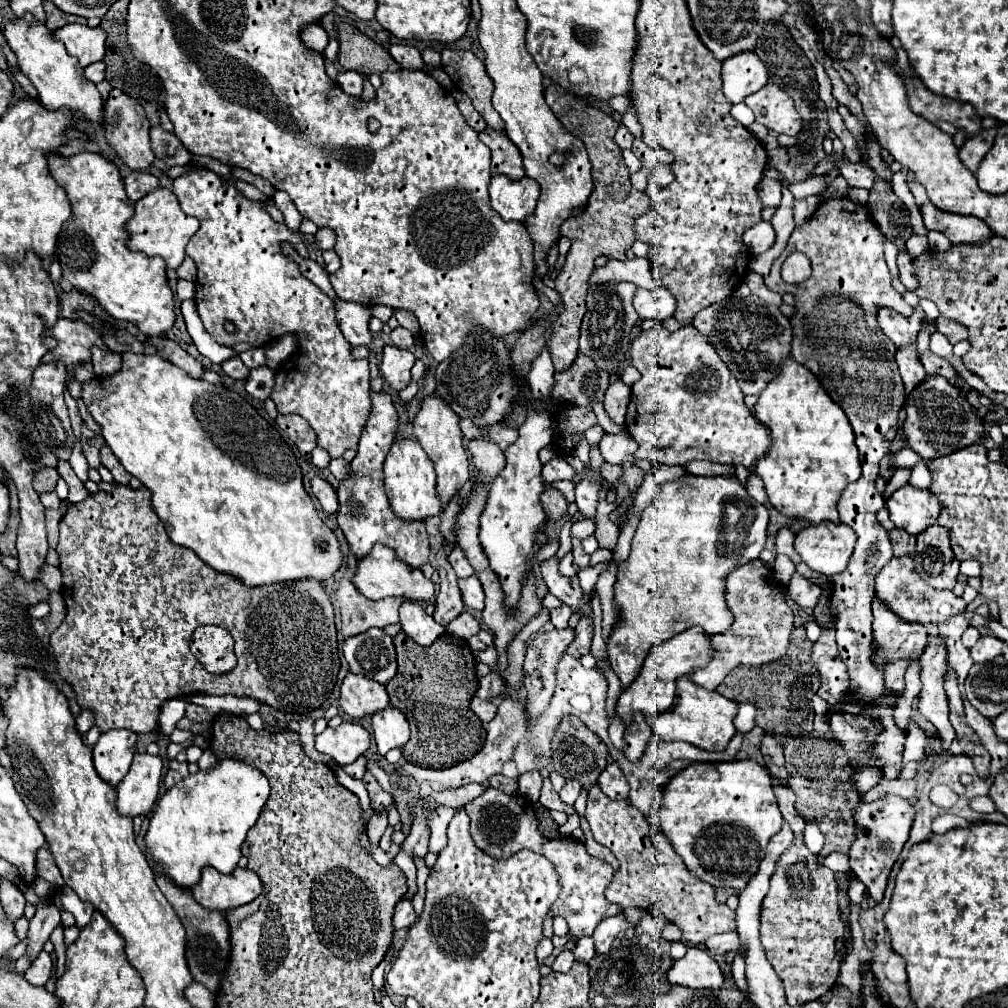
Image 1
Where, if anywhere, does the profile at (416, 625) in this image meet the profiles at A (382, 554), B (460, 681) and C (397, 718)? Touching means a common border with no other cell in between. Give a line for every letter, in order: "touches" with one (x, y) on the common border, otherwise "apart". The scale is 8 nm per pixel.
A: touches (413, 601)
B: touches (419, 643)
C: apart

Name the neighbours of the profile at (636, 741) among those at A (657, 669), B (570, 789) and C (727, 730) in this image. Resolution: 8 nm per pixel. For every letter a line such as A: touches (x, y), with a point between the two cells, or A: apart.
A: touches (634, 716)
B: apart
C: touches (649, 726)

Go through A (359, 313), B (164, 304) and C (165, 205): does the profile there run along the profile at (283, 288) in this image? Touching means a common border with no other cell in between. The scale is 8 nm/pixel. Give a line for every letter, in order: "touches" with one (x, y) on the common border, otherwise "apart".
A: touches (340, 326)
B: apart
C: touches (188, 215)

